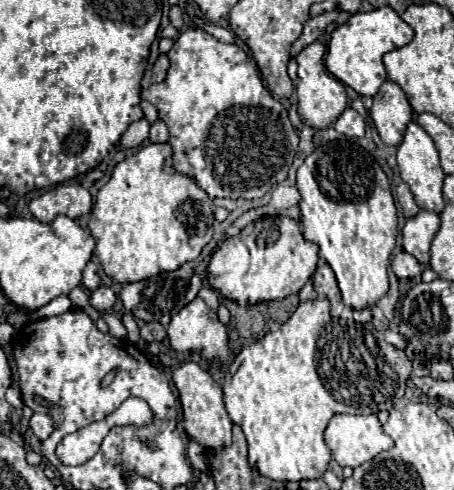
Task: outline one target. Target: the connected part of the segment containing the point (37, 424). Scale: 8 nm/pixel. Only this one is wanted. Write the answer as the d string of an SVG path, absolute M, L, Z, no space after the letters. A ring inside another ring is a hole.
M34 413L34 415L30 417L28 425L30 425L30 429L34 431L34 435L36 435L40 441L44 441L44 439L52 433L52 427L54 427L52 419L50 419L48 415L42 415L42 413Z

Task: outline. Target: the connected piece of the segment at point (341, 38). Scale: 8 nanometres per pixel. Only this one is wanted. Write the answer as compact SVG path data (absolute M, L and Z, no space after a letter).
M388 5L372 11L358 11L346 23L338 25L332 31L328 41L326 67L336 79L352 87L358 95L372 97L380 89L380 83L386 81L386 69L382 63L384 53L408 45L412 37L412 27L404 19L400 19L400 15Z

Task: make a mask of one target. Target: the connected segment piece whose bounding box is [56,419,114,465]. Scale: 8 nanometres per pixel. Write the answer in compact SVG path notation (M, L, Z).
M106 419L90 423L82 429L78 429L76 433L70 433L62 439L62 443L56 449L58 459L64 465L80 465L84 461L88 461L100 447L104 435L108 433L108 429L114 423L108 423Z

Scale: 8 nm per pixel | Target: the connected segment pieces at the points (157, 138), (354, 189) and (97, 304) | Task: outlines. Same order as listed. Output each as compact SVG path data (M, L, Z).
M156 119L150 129L150 141L152 143L166 143L168 141L168 127L162 119Z
M338 139L334 143L326 143L318 149L314 149L312 155L306 157L306 161L302 163L302 167L298 169L298 191L302 195L302 201L300 201L300 211L302 211L302 217L300 217L300 223L304 227L304 237L312 243L316 243L320 247L320 257L328 261L328 265L334 269L336 273L336 279L338 279L338 287L340 287L340 293L342 293L342 301L346 307L350 309L370 309L376 305L378 299L382 299L386 293L388 293L388 265L390 265L390 255L396 247L396 235L398 235L398 213L396 213L396 205L394 205L394 199L392 199L392 193L390 193L390 183L388 183L388 177L384 175L384 171L380 169L380 165L374 161L374 157L370 153L366 153L360 145L356 145L354 141L350 139Z
M104 285L98 287L96 291L92 291L88 299L90 299L90 305L94 309L98 309L98 311L110 311L114 307L114 303L116 303L114 291L110 287L104 287Z

